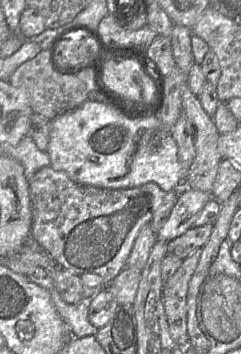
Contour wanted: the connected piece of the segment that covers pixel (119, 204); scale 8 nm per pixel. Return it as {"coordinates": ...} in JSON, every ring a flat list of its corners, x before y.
{"coordinates":[[51,166,38,170,28,184,32,210,31,236,60,267,77,275,97,274,103,278,106,286,126,268,140,230,151,222,155,211,160,207,173,208,179,198,174,190,163,191,153,182,129,189,81,185]]}

